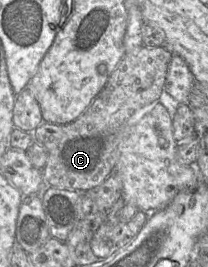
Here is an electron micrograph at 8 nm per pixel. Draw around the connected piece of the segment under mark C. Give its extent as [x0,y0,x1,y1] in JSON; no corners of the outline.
[32,45,173,192]

